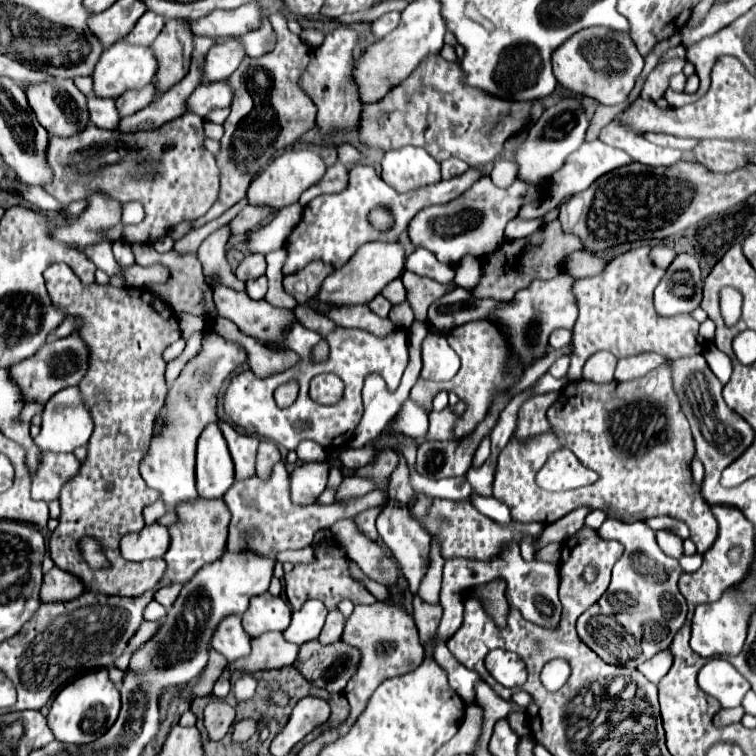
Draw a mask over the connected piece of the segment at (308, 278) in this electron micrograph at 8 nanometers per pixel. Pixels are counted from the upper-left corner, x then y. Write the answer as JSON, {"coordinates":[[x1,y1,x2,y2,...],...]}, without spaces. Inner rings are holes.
{"coordinates":[[311,261,311,263,309,263,307,267,303,267,299,273,287,275,287,277,283,279,283,287,285,287,287,293,291,293,291,295,297,299,299,305,307,305,307,303,315,301,315,297,317,297,321,285,323,285,323,281,325,281,325,277,331,275,331,273,333,273,333,265,323,263,323,261],[297,281,305,281,305,283,307,283,309,289,307,289,305,295,297,295,297,293,293,291,293,285,295,285]]}

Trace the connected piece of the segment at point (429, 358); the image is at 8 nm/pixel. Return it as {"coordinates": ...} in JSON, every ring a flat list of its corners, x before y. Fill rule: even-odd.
{"coordinates":[[429,333,423,341,421,375,433,381,447,381,459,371,459,357,451,351,445,335]]}

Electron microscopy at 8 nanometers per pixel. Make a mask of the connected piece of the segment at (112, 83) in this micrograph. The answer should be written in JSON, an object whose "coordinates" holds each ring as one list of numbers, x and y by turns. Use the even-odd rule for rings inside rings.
{"coordinates":[[121,39,113,43,109,49,105,49,103,55,99,57,93,73,93,91,99,97,119,97,119,93,127,89,135,89,139,85,147,85,147,81,153,81,157,69,159,65,153,49,143,45,131,45,125,39]]}

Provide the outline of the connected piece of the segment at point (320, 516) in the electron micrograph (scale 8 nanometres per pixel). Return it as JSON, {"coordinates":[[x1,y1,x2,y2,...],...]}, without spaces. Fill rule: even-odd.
{"coordinates":[[279,463,275,465,275,473,271,473,271,481,259,481,259,477,251,477,251,481,235,481,223,499,231,511,227,551,253,551,257,555,267,555,275,559,285,549,309,547,319,531,329,529,339,519,355,519,365,509,385,505,387,493,375,489,359,499,351,497,333,505,301,507,291,501,289,473,285,465]]}

